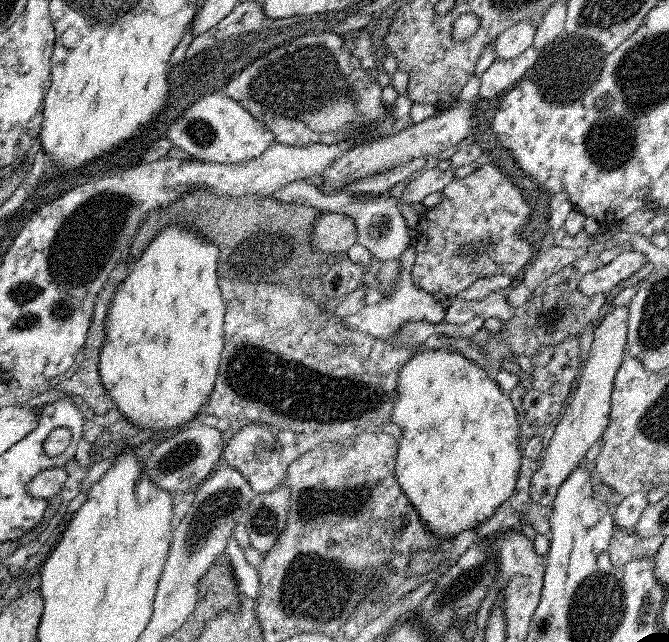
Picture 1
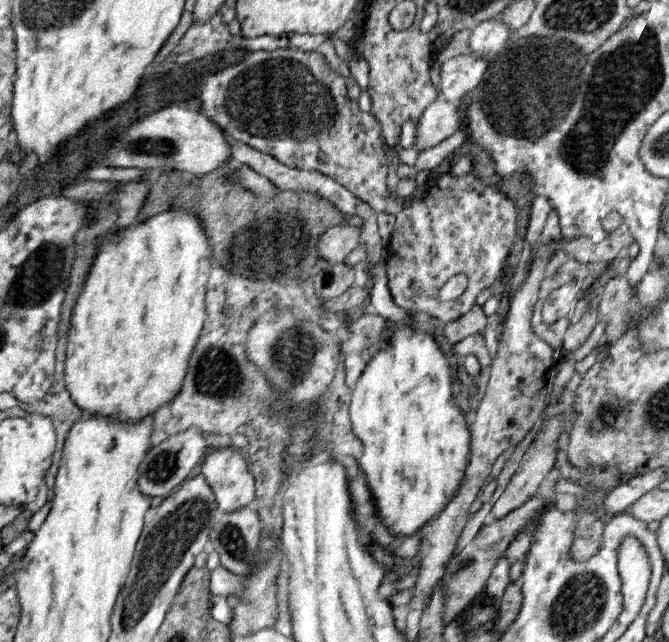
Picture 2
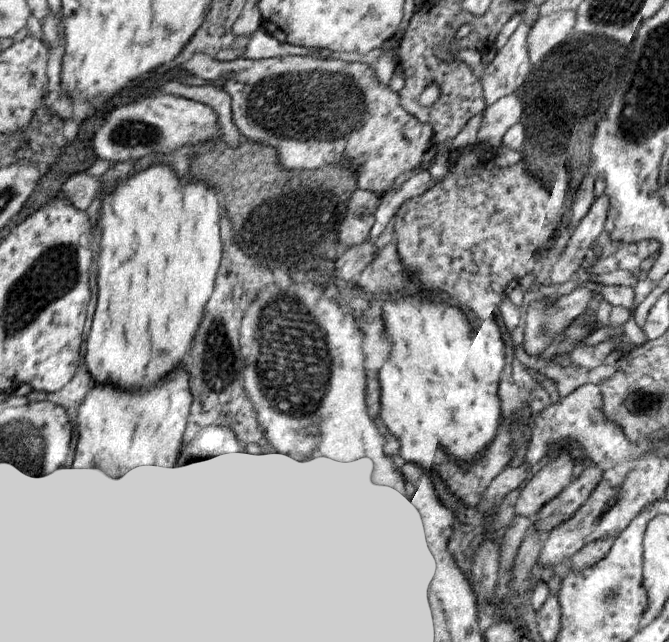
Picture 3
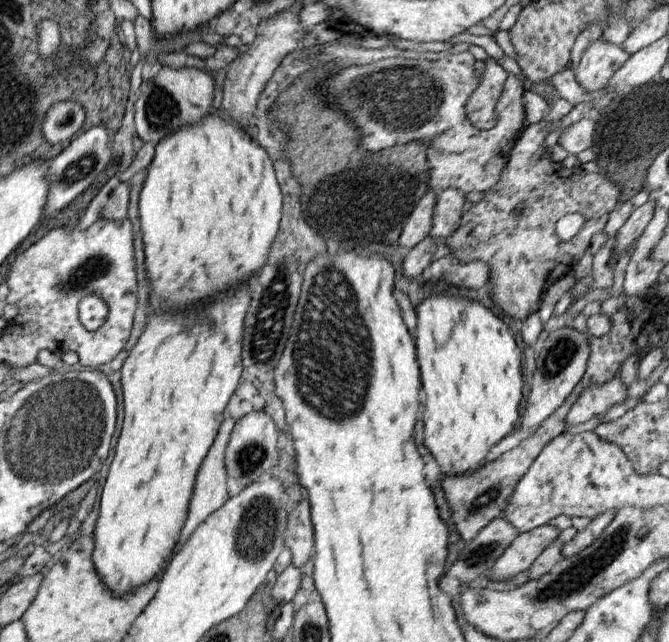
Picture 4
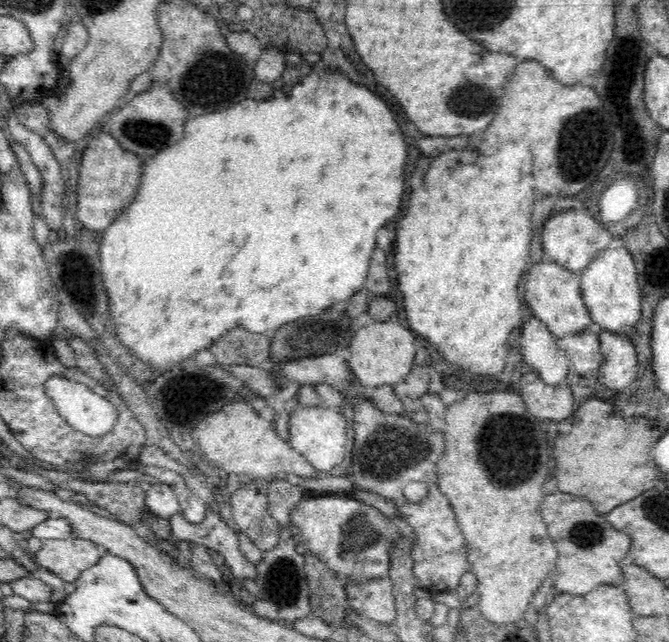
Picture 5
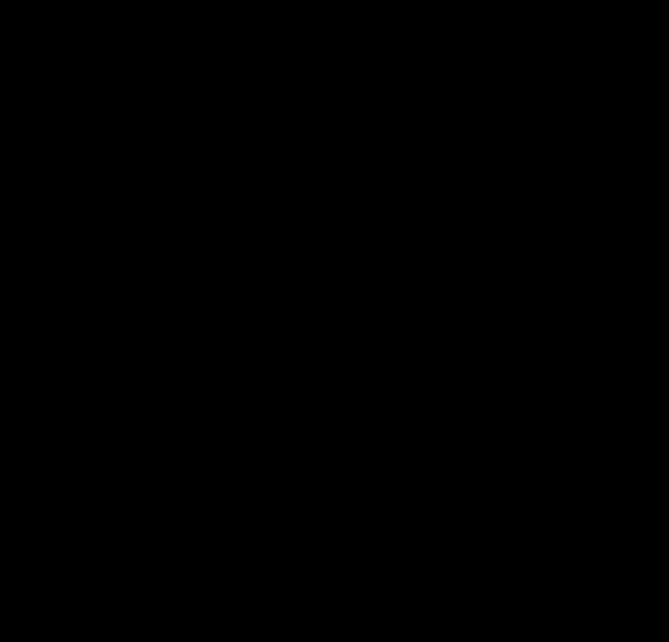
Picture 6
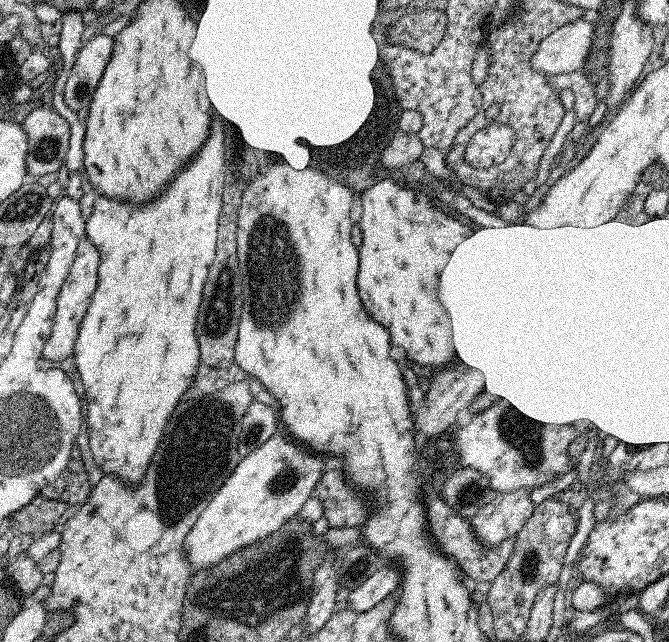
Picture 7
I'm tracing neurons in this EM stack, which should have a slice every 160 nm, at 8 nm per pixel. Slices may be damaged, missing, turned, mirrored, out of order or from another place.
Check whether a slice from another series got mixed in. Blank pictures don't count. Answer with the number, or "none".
5

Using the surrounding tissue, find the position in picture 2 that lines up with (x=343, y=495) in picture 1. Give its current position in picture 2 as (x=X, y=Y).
(x=301, y=505)

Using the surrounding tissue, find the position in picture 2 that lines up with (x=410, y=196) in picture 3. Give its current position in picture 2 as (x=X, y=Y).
(x=396, y=203)

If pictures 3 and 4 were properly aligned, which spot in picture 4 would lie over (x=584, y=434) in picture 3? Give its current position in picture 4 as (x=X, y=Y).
(x=594, y=485)

